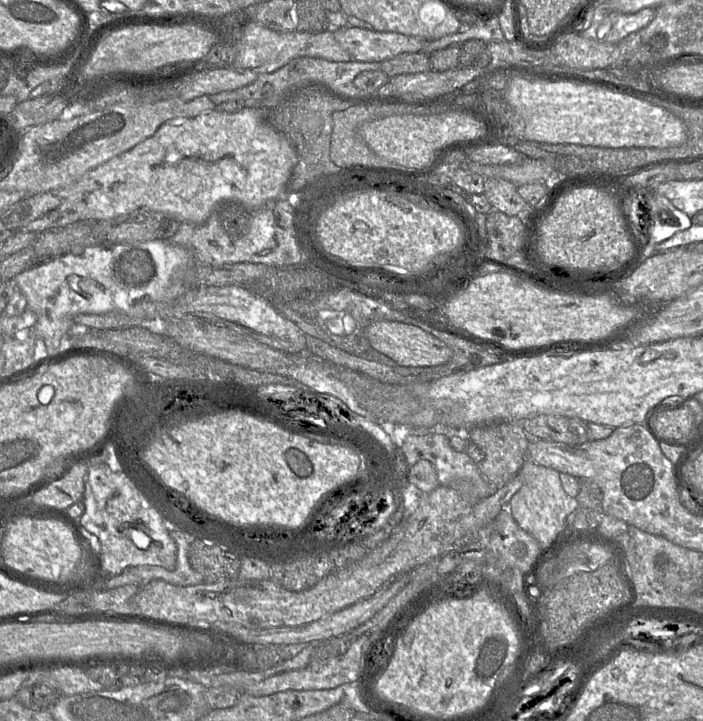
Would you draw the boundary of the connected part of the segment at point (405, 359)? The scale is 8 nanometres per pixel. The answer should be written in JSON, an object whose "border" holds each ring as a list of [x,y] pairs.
{"border":[[[377,321],[367,327],[371,346],[403,367],[436,367],[452,357],[451,349],[441,340],[421,328],[394,321]]]}

